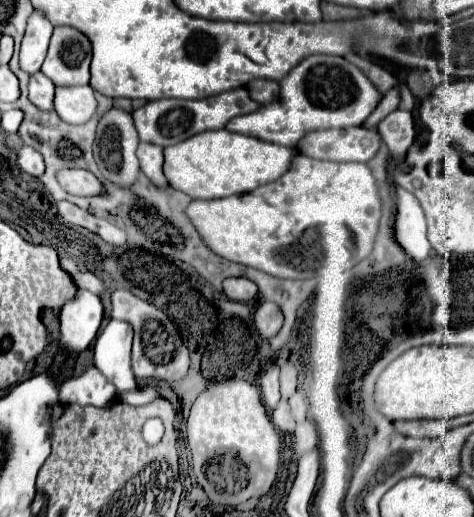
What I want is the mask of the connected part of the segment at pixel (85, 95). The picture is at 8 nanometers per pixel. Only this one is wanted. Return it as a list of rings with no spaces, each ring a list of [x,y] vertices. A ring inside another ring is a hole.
[[[68,86],[56,88],[54,96],[56,114],[68,124],[84,124],[96,110],[94,90],[86,86]]]

